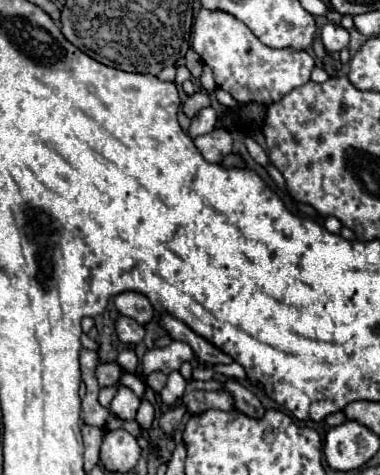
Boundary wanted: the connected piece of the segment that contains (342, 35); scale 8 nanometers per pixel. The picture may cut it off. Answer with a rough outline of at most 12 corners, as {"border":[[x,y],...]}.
{"border":[[327,23],[321,39],[327,51],[341,51],[349,33],[341,25]]}

